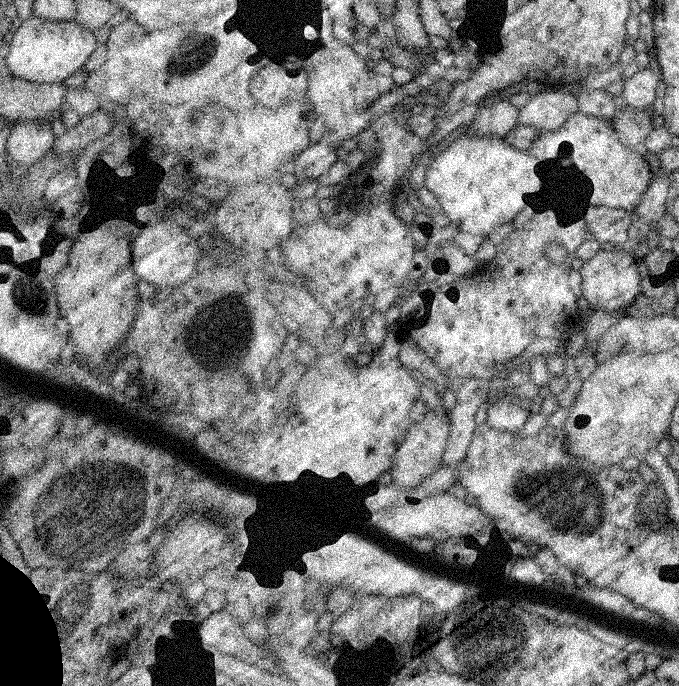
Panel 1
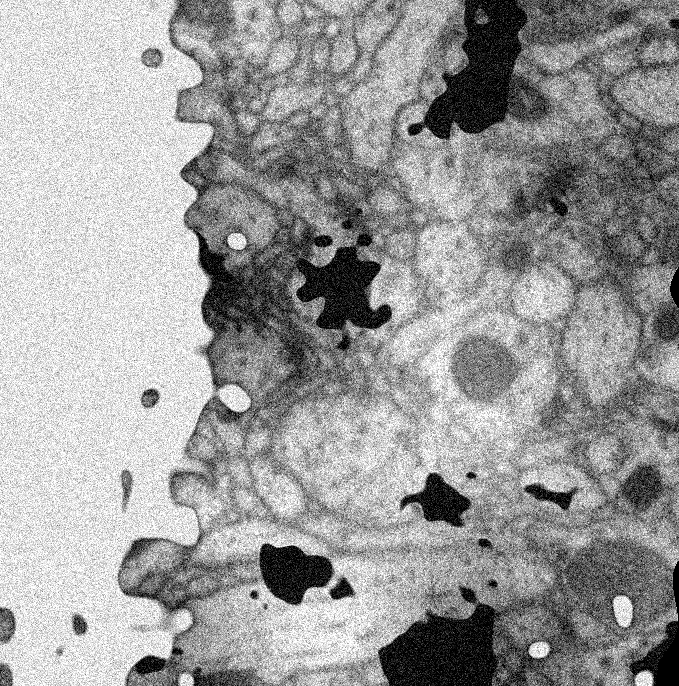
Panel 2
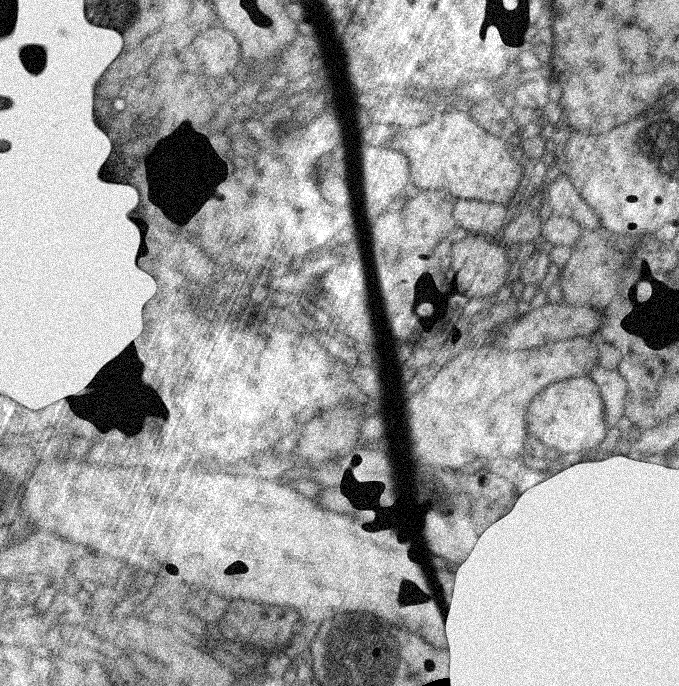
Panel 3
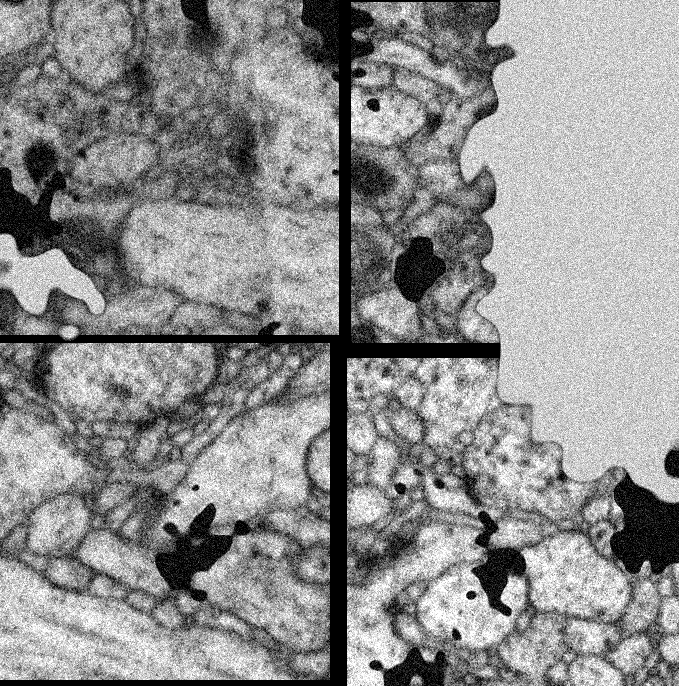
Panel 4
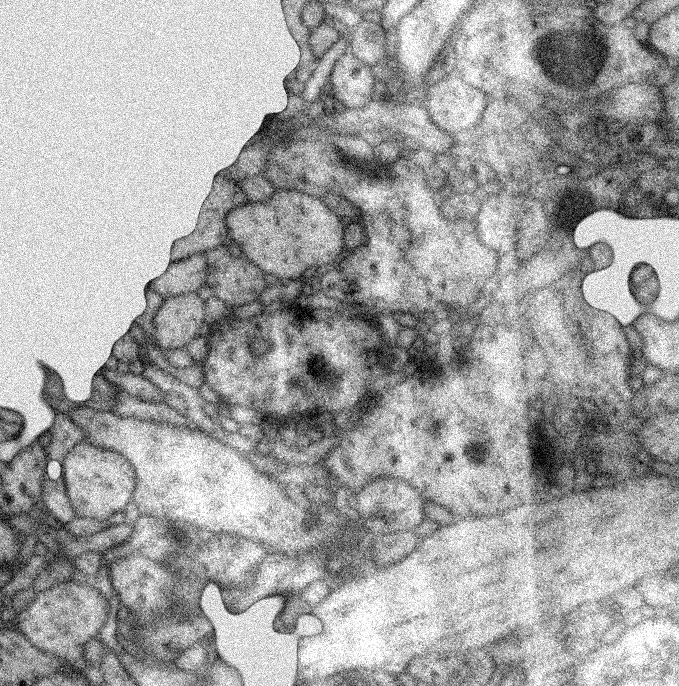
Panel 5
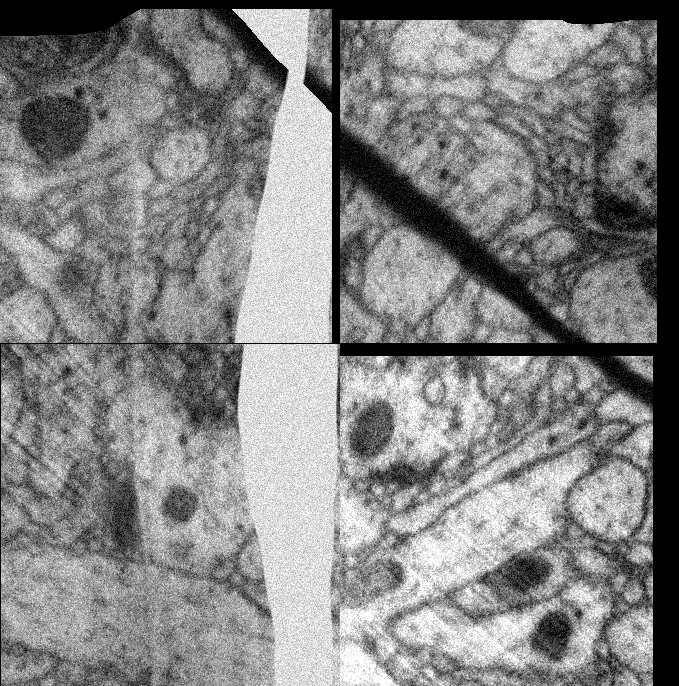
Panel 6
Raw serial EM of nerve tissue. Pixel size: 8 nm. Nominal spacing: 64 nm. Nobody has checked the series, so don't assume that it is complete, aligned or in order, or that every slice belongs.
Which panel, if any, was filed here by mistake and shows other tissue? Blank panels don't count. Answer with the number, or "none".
none

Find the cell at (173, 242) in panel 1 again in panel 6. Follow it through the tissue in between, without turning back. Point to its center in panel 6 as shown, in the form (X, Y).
(22, 319)

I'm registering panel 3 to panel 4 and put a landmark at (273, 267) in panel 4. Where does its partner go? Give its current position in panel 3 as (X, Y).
(172, 525)

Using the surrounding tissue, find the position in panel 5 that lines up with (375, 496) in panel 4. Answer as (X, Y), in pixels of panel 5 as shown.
(363, 108)

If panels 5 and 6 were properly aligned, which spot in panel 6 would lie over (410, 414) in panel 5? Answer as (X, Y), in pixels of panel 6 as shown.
(233, 464)

